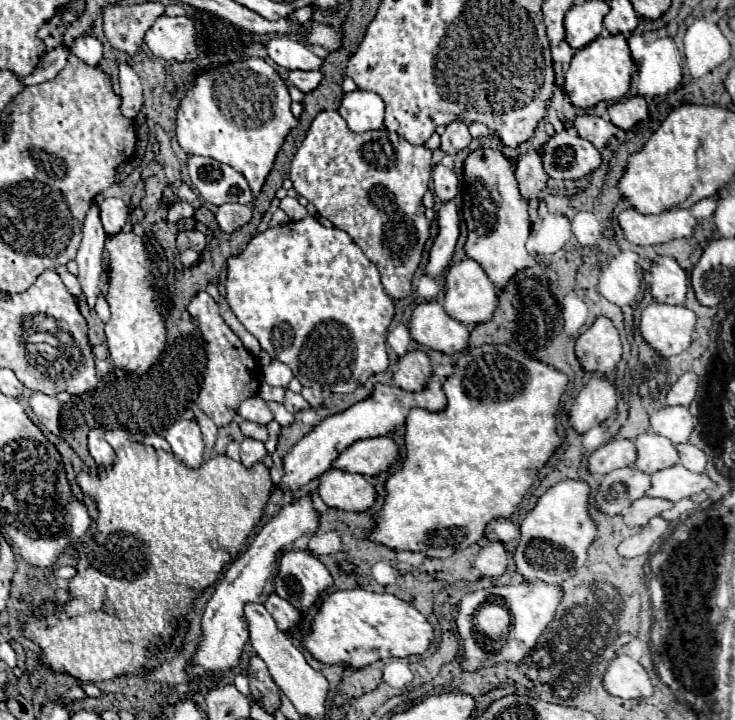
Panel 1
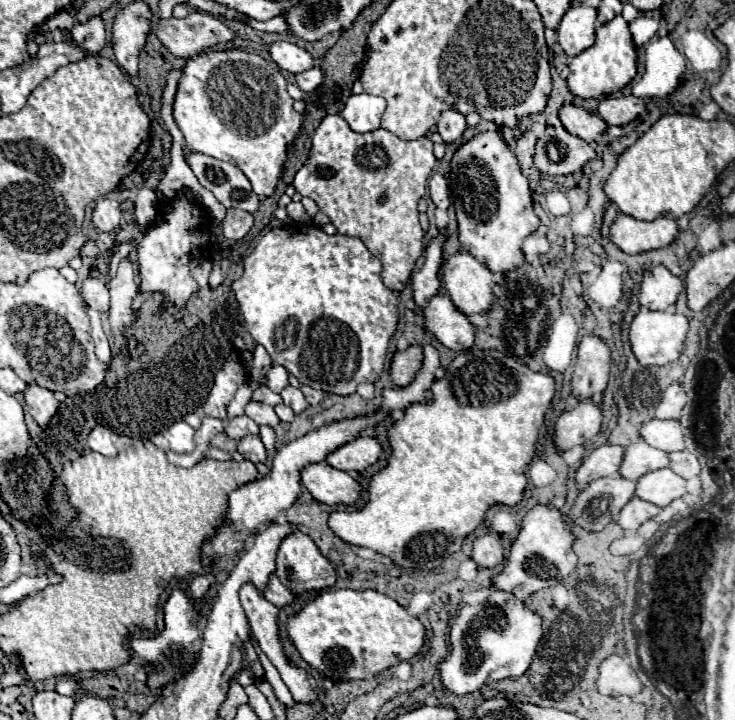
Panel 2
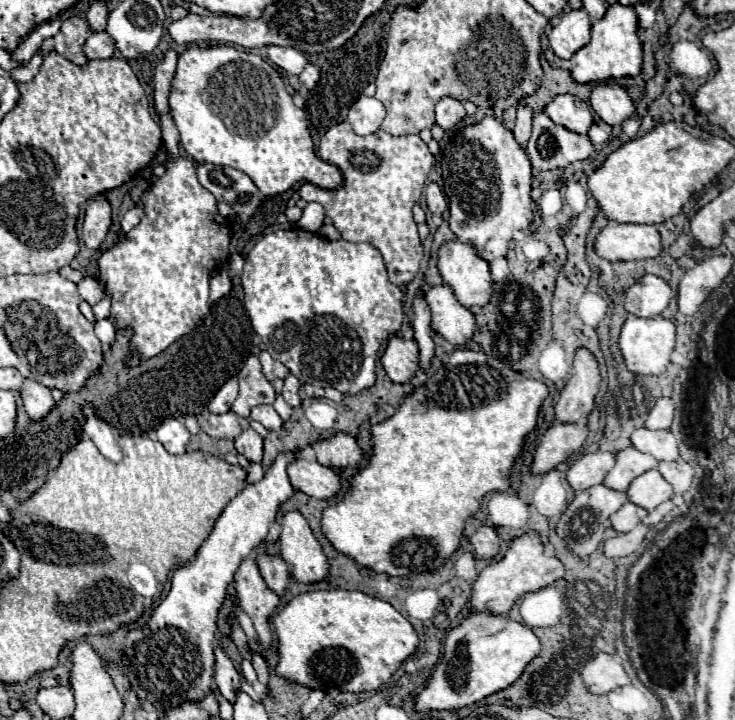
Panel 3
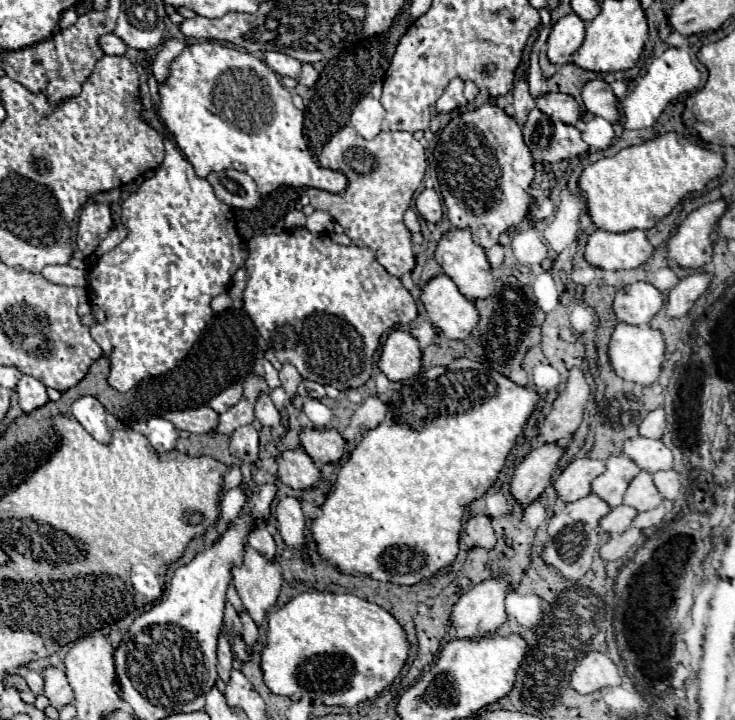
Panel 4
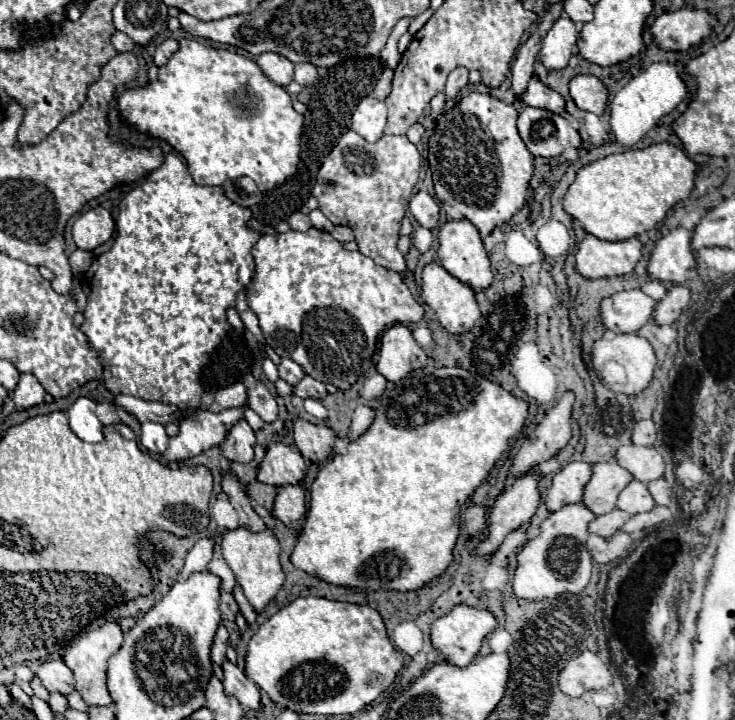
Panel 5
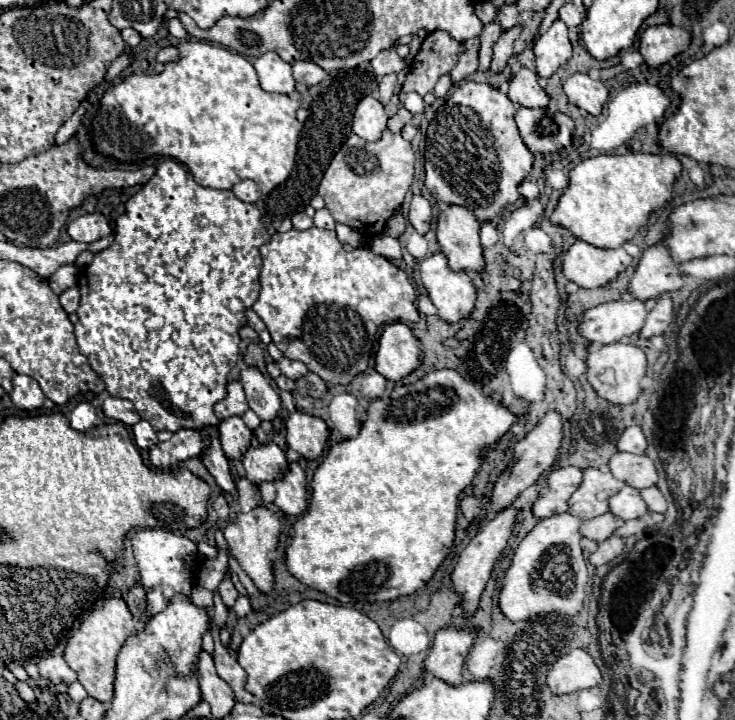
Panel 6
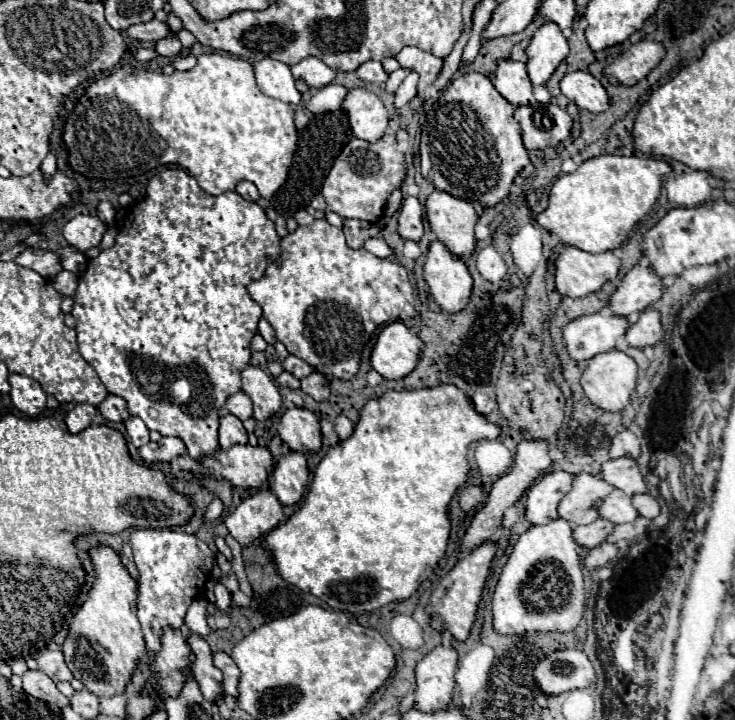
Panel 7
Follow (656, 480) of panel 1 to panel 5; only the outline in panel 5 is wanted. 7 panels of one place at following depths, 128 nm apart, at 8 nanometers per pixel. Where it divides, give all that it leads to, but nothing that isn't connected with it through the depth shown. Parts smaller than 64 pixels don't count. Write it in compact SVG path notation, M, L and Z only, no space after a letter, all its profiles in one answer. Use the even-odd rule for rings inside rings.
M632 480L624 490L622 494L618 496L618 502L616 506L624 512L628 512L630 516L634 514L640 514L640 512L648 512L654 508L654 500L646 488L646 484L640 484L638 480Z

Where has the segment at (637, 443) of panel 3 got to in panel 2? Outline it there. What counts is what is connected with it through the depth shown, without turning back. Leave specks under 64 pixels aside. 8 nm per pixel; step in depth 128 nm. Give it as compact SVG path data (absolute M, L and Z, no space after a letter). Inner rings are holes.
M650 420L640 428L640 436L646 444L662 452L684 450L684 436L678 420Z

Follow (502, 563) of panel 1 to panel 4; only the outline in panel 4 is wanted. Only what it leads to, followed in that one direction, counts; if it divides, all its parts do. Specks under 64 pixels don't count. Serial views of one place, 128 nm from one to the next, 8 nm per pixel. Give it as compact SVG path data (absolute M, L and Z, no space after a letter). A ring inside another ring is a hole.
M472 516L466 522L466 534L474 540L474 546L482 546L490 550L496 544L496 536L494 536L488 516Z

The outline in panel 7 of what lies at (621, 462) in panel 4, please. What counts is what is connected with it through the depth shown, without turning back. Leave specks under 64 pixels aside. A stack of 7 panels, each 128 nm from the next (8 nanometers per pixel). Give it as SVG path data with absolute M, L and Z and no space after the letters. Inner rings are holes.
M578 474L574 476L572 490L558 504L558 516L570 522L572 526L590 524L598 518L596 508L600 506L604 496L608 496L608 492L612 490L614 488L600 476Z

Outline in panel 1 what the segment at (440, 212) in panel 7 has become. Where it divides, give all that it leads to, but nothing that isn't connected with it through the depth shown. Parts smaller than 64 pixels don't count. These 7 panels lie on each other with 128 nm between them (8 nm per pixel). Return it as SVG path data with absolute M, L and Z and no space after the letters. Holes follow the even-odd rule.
M466 258L466 260L454 262L444 276L444 288L446 288L444 310L454 320L462 324L482 324L484 320L492 318L492 312L498 304L498 296L496 296L492 280L488 280L486 272L480 268L480 264L476 264L476 260Z

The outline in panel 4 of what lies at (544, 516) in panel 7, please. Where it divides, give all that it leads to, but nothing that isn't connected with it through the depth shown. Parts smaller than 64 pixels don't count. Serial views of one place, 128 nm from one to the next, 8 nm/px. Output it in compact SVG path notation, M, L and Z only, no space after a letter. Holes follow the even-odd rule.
M590 458L572 460L556 478L554 490L558 500L576 502L590 494L590 482L604 472L604 462Z

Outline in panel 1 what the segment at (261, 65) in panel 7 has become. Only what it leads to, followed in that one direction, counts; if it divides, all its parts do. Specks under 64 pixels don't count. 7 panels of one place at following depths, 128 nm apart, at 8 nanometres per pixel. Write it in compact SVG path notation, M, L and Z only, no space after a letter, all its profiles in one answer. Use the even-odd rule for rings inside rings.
M274 36L268 44L268 56L286 70L318 70L322 66L322 58L288 36Z

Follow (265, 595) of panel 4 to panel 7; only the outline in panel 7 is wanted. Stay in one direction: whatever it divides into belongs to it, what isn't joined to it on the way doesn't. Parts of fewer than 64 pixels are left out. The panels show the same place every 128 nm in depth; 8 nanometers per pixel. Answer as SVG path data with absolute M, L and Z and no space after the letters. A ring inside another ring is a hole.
M260 490L242 500L242 504L226 516L224 524L230 534L242 544L250 544L274 530L284 518L282 504L272 490Z

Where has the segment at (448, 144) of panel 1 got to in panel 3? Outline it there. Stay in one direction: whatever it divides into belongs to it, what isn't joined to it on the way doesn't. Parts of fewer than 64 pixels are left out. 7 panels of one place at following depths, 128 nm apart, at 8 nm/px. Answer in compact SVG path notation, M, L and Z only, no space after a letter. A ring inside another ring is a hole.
M452 96L442 98L436 104L436 124L442 126L444 130L456 128L464 116L466 116L466 110L464 110L462 102L456 100L456 98L452 98Z

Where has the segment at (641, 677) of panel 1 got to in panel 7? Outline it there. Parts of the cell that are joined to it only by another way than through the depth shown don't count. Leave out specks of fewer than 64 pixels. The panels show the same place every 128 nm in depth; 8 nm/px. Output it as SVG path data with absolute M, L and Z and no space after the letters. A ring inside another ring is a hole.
M558 650L542 658L532 672L544 694L562 694L574 688L586 688L596 674L592 662L580 650Z

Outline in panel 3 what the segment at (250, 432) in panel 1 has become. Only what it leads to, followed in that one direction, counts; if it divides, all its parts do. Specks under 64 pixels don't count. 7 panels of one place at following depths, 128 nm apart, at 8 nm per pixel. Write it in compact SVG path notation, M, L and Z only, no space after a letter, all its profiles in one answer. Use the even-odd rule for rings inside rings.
M206 412L198 416L198 426L212 438L236 438L242 430L250 426L250 420L240 420L240 416L232 416L232 412L226 414Z

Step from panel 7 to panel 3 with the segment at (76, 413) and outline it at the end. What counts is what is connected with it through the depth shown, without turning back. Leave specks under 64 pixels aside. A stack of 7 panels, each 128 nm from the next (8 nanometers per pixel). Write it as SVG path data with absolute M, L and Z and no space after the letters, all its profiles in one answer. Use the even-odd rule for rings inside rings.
M84 404L82 406L82 414L86 416L84 420L84 432L92 438L92 442L98 446L98 450L112 462L118 462L122 458L122 452L116 444L116 438L114 438L114 432L112 428L96 416L96 410L92 404Z

